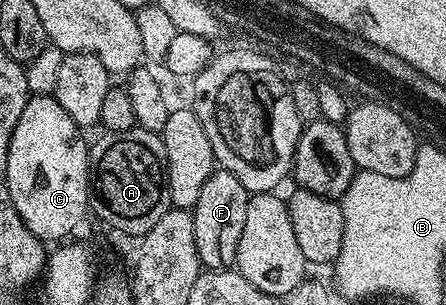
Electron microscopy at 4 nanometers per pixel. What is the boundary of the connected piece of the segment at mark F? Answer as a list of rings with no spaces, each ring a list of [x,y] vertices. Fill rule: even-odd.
[[[215,169],[214,174],[204,180],[204,188],[200,188],[200,200],[196,200],[192,213],[196,228],[196,252],[206,270],[224,270],[235,265],[250,196],[244,184],[240,184],[240,180],[236,180],[236,176],[227,170]]]

